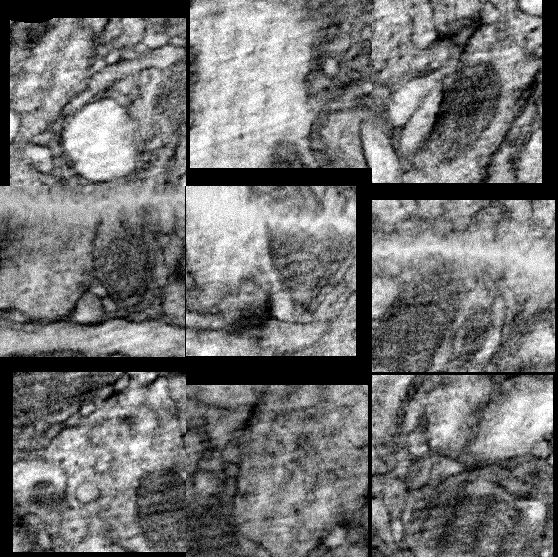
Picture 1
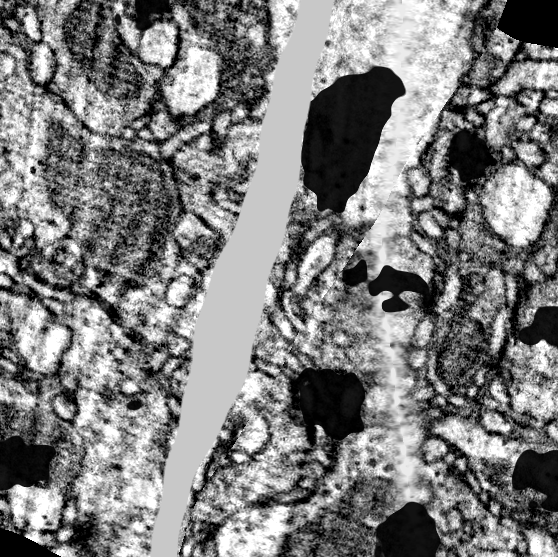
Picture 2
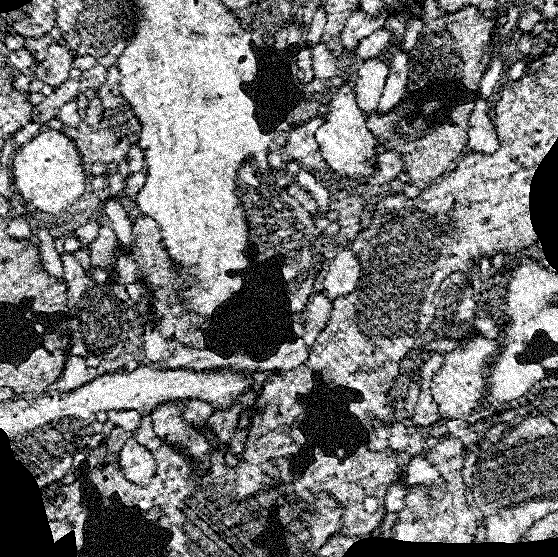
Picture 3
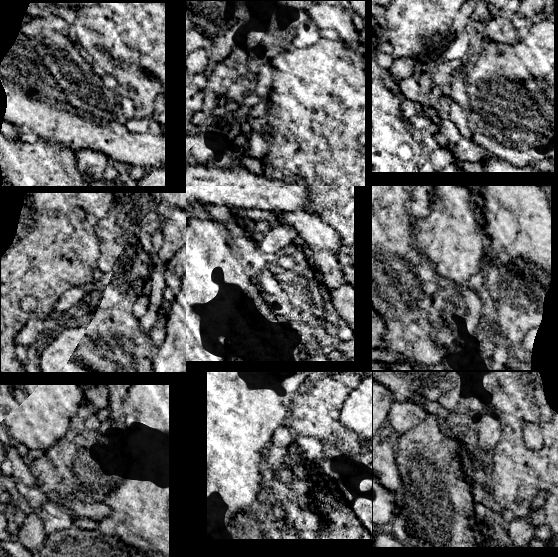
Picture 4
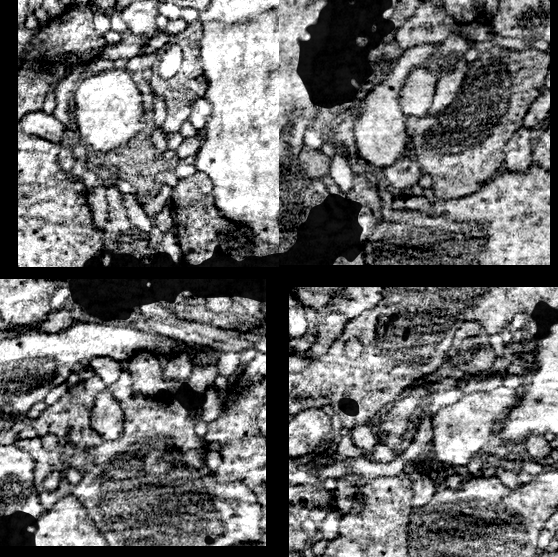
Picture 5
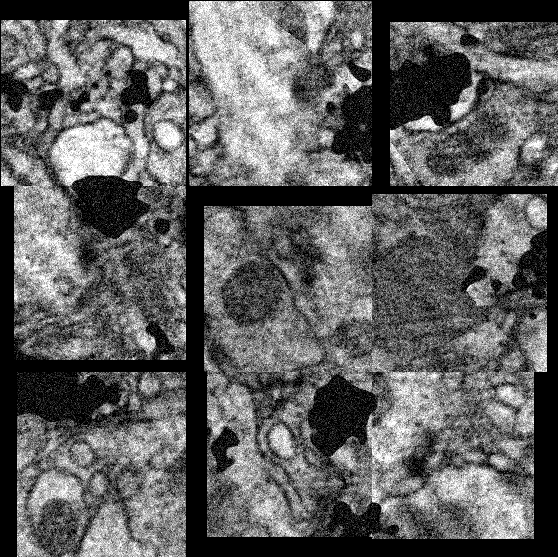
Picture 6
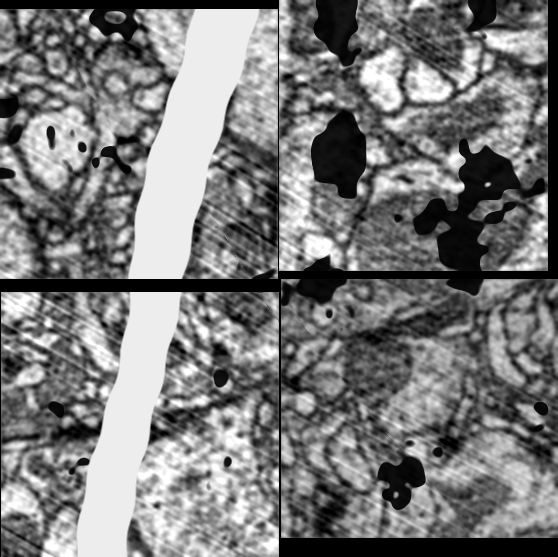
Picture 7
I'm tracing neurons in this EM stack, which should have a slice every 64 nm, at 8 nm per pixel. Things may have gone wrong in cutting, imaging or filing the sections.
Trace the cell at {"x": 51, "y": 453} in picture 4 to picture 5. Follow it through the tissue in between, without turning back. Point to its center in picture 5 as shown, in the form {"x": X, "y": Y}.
{"x": 191, "y": 84}

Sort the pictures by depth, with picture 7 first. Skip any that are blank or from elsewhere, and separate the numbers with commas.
7, 6, 2, 5, 3, 1, 4

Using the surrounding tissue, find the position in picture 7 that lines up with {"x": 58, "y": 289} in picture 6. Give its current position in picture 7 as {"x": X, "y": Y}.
{"x": 19, "y": 313}

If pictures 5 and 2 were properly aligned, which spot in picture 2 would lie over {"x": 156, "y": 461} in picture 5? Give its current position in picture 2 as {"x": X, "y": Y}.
{"x": 372, "y": 510}

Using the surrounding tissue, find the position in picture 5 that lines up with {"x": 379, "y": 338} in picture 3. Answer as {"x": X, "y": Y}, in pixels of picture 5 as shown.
{"x": 394, "y": 363}

